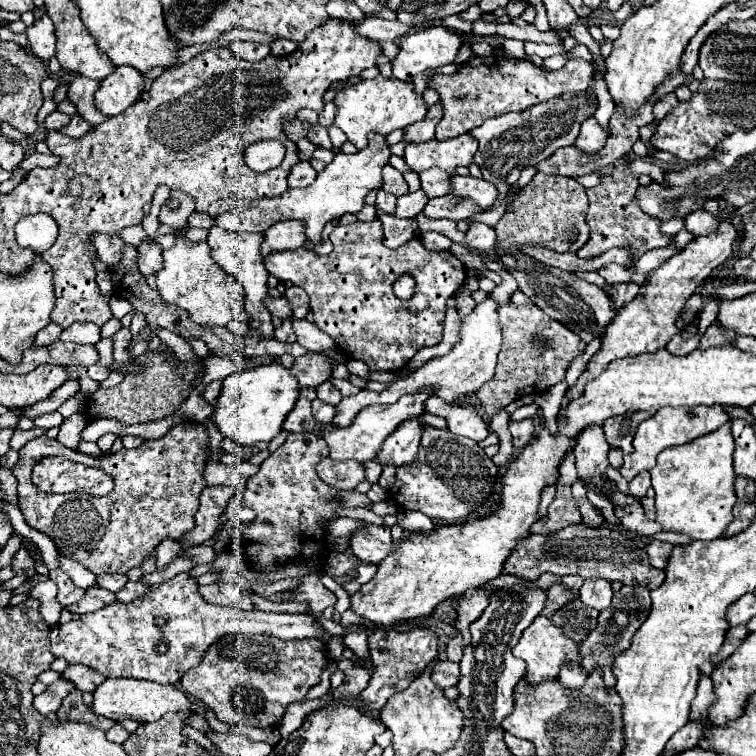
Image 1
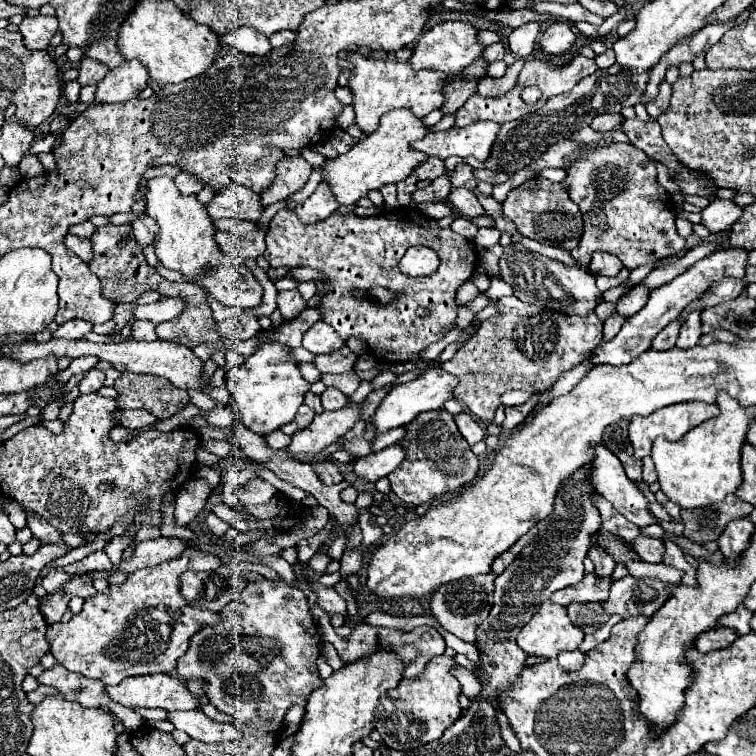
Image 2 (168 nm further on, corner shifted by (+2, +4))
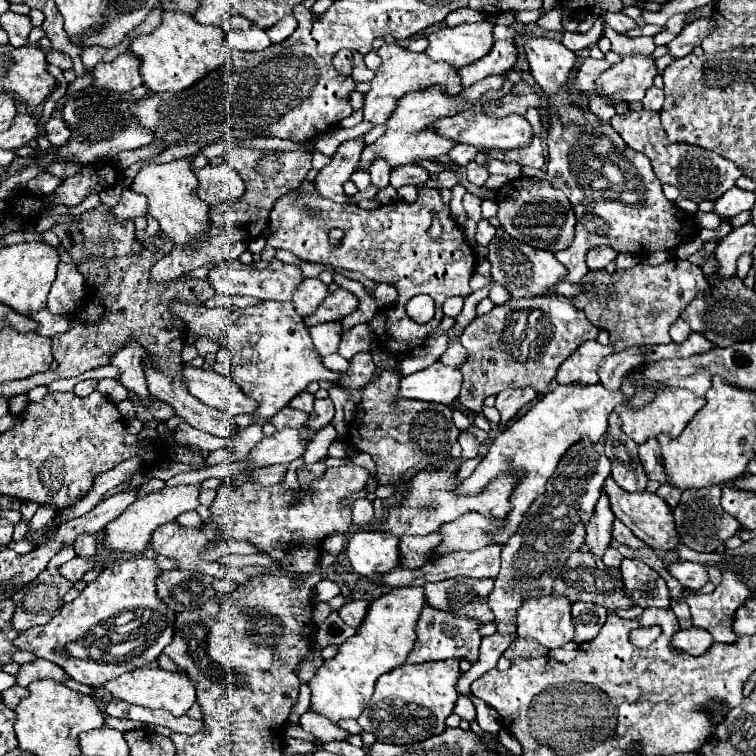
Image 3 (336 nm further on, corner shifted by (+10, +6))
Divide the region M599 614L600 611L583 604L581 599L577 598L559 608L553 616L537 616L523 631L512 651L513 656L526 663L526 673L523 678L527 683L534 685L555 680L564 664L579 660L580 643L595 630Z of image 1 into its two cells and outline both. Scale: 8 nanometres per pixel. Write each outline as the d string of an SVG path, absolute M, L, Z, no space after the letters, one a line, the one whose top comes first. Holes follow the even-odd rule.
M577 598L559 608L550 619L563 629L566 638L581 643L595 630L599 614L600 611Z
M539 615L523 631L523 635L519 638L518 644L515 645L512 653L513 656L522 659L526 663L526 673L524 673L523 678L527 680L527 683L534 685L557 679L564 664L579 660L580 643L566 638L563 629L556 626L550 617Z

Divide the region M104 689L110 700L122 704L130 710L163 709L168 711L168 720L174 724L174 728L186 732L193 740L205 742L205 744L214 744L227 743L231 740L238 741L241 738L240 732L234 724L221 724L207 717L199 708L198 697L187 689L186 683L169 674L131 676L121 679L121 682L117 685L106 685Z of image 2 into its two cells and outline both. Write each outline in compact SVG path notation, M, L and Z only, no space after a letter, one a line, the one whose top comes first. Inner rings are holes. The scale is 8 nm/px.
M151 674L141 676L131 676L121 679L117 685L104 686L106 695L110 700L122 704L130 710L138 709L163 709L172 711L189 711L199 708L198 697L194 696L186 683L180 678L174 678L169 674Z
M200 708L168 712L168 720L177 730L182 730L193 740L205 742L205 744L227 743L227 741L238 741L241 738L234 724L215 722L207 717Z

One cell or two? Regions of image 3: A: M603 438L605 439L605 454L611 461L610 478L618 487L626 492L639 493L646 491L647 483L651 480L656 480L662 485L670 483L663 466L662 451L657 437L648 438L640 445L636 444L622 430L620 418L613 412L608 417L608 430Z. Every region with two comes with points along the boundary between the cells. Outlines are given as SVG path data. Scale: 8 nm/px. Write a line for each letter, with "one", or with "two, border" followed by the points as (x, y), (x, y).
A: two, border (638, 445), (637, 455), (640, 464), (650, 480)

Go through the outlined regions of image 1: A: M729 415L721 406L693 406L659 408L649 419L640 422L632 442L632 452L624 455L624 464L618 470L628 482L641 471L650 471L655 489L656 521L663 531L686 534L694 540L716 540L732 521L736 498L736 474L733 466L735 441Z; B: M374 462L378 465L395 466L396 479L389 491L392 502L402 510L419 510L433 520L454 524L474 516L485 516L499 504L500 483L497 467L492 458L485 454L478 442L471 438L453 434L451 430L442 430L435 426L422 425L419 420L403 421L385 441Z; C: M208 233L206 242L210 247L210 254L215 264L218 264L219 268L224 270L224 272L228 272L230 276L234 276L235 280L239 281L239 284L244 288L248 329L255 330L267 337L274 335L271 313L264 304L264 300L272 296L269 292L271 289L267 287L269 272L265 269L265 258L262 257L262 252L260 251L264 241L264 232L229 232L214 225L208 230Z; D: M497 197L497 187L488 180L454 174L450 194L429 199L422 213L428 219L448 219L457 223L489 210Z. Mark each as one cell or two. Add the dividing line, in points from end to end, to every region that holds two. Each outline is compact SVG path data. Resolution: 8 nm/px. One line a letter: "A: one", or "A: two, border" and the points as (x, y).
A: two, border (729, 421), (689, 442), (666, 447), (656, 456), (650, 471)
B: two, border (424, 426), (414, 458), (410, 463), (396, 467)
C: one
D: two, border (450, 192), (461, 197), (469, 197), (484, 209)

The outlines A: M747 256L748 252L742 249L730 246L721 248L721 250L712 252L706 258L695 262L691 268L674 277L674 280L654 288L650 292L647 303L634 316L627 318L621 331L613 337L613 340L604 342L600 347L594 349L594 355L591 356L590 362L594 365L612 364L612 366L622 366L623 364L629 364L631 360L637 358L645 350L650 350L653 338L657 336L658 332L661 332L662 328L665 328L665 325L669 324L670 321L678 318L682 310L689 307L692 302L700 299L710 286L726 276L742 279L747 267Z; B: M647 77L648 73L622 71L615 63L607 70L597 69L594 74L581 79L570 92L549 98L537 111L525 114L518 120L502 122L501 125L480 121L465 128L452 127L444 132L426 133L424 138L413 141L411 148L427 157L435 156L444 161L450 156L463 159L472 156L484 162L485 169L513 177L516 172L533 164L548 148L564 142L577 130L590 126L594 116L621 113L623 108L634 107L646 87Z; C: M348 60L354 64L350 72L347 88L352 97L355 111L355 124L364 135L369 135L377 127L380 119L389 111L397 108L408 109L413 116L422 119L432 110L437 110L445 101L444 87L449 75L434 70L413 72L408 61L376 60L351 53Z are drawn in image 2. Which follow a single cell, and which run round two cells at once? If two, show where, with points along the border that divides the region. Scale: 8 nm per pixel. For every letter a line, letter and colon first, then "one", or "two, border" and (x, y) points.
A: one
B: two, border (500, 125), (497, 128), (496, 135), (489, 147), (489, 152), (484, 162)
C: one

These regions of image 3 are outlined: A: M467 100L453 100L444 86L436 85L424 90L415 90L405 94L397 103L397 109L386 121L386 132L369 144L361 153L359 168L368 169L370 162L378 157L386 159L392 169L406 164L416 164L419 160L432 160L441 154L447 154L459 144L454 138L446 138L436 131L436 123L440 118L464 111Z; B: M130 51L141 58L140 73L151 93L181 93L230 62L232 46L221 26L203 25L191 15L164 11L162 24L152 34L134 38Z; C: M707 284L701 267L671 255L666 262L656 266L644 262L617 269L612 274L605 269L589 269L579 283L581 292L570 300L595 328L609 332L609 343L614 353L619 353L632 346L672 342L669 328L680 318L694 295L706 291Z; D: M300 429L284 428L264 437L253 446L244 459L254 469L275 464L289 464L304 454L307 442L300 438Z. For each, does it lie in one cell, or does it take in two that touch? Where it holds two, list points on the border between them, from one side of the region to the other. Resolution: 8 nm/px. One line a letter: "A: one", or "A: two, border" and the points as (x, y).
A: one
B: one
C: one
D: one

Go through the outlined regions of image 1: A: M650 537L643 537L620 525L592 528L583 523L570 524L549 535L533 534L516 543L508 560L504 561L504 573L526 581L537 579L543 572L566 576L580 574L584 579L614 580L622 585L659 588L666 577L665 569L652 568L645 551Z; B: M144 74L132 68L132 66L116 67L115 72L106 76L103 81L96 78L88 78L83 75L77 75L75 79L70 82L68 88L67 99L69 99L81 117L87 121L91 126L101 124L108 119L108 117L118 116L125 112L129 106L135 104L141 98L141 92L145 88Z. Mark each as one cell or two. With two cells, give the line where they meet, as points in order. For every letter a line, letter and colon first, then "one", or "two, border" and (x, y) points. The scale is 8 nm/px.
A: one
B: two, border (100, 81), (93, 94), (94, 105), (108, 116)

